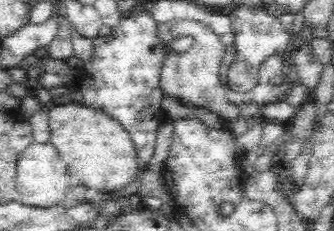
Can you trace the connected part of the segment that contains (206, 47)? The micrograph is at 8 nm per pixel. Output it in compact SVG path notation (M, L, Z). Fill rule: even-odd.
M178 19L160 23L158 26L161 38L165 40L168 47L168 58L162 70L160 86L163 94L177 98L181 103L190 102L191 106L207 108L210 112L217 114L225 123L239 114L237 105L228 102L223 91L222 80L220 80L220 68L226 54L224 40L214 32L210 26L194 19ZM189 37L193 39L193 46L186 54L174 54L169 52L170 40L174 38Z

